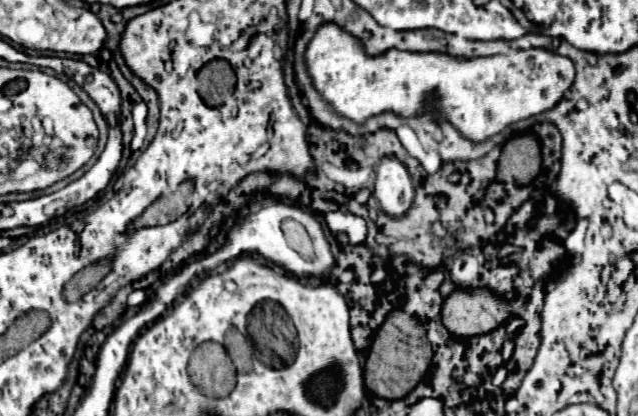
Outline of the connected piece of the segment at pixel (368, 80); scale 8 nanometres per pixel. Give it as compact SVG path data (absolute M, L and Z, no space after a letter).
M325 23L325 27L321 27L321 31L317 31L317 35L311 39L305 51L305 63L317 91L335 107L339 115L345 115L355 123L363 123L367 117L381 111L393 111L401 117L411 117L423 111L425 101L437 101L441 115L445 115L445 119L449 119L467 139L477 143L503 131L515 121L555 107L575 79L573 61L545 49L527 49L477 59L455 59L441 53L409 53L389 49L385 55L371 57L361 51L361 43L357 43L353 35L345 35L345 31L341 31L341 27L333 27L333 23Z

